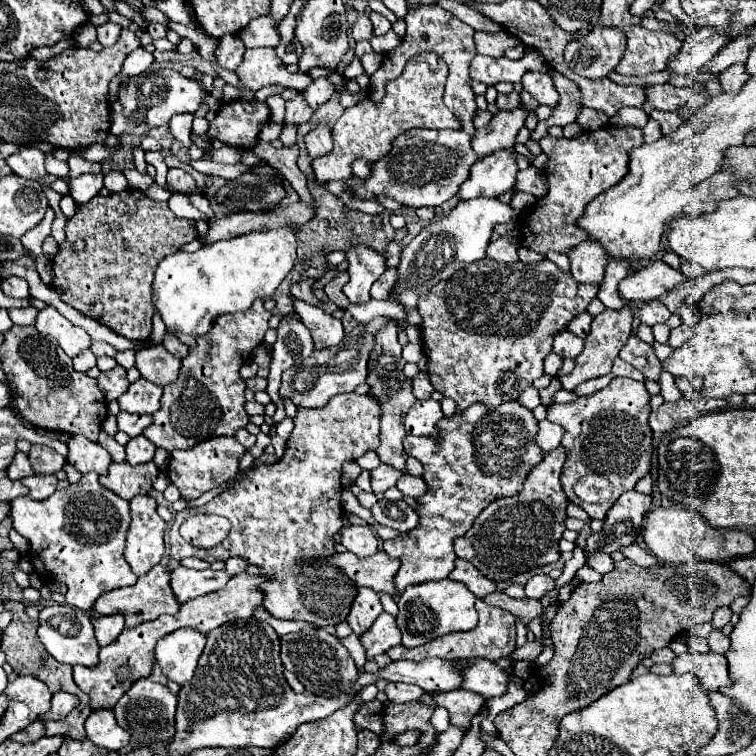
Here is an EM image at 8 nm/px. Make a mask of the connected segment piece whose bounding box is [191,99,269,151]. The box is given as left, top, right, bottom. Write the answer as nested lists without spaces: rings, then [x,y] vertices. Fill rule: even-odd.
[[[237,99],[219,107],[217,117],[209,123],[205,139],[195,133],[191,133],[191,139],[203,151],[209,149],[211,141],[215,139],[229,147],[249,151],[257,143],[257,135],[265,123],[269,123],[269,107],[265,103]]]

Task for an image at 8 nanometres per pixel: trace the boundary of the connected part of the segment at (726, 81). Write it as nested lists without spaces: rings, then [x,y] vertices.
[[[737,63],[737,65],[729,67],[723,75],[719,75],[719,81],[722,87],[721,93],[737,95],[739,87],[747,81],[747,77],[749,77],[749,75],[747,75],[747,71],[745,71],[745,63]]]

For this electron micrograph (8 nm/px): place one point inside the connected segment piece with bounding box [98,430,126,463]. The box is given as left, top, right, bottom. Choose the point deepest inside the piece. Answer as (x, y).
(117, 451)

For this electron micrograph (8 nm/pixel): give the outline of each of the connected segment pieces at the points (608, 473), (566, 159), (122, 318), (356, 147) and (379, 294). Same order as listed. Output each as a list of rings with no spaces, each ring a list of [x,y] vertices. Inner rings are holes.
[[[615,377],[605,389],[601,389],[601,391],[589,395],[589,397],[579,397],[573,403],[553,403],[553,405],[547,407],[547,419],[559,423],[565,429],[565,437],[561,441],[561,445],[567,449],[567,461],[565,461],[563,473],[561,473],[563,491],[565,491],[567,499],[573,501],[573,503],[577,503],[579,507],[583,507],[591,519],[601,519],[603,521],[605,519],[605,513],[619,499],[619,495],[625,493],[625,491],[629,491],[629,489],[633,489],[635,483],[643,475],[649,473],[649,467],[651,467],[651,451],[653,451],[653,445],[651,445],[651,435],[653,433],[651,433],[651,427],[649,427],[649,413],[651,413],[649,393],[647,393],[645,385],[641,381],[633,381],[633,379],[627,379],[627,377]],[[589,473],[603,475],[603,477],[607,477],[611,481],[613,495],[611,495],[609,501],[591,505],[591,503],[583,503],[581,499],[575,497],[573,485],[583,475],[589,475]]]
[[[601,127],[597,131],[581,133],[577,139],[555,139],[543,137],[541,149],[549,155],[545,177],[549,181],[549,191],[545,201],[535,207],[531,219],[523,223],[523,245],[531,247],[533,251],[545,255],[545,251],[553,249],[559,253],[567,253],[571,247],[579,245],[581,241],[589,239],[587,231],[577,227],[577,219],[585,213],[589,201],[597,195],[607,191],[609,187],[617,185],[629,171],[629,151],[631,147],[641,145],[641,129],[627,127]]]
[[[127,189],[121,193],[113,193],[109,197],[93,197],[89,203],[83,203],[77,207],[75,215],[65,225],[67,239],[59,245],[59,253],[53,257],[51,275],[53,275],[53,289],[59,293],[61,301],[75,307],[83,315],[99,321],[101,325],[109,327],[113,333],[125,337],[125,339],[147,339],[151,335],[151,317],[155,313],[153,301],[151,301],[151,283],[155,275],[157,263],[177,253],[181,245],[197,239],[198,232],[195,221],[191,219],[179,219],[173,215],[167,203],[149,199],[143,191]],[[77,239],[85,241],[83,251],[73,251],[73,243]]]
[[[429,51],[409,59],[403,75],[385,85],[385,97],[381,101],[371,99],[371,91],[365,89],[355,107],[345,109],[333,127],[333,151],[321,159],[313,159],[313,173],[319,183],[333,179],[349,179],[353,175],[351,163],[365,159],[375,163],[391,151],[397,135],[411,129],[457,129],[457,117],[443,105],[443,87],[447,81],[447,67],[439,55]]]
[[[389,267],[385,269],[385,273],[373,283],[371,287],[371,297],[373,299],[387,299],[389,297],[389,291],[393,289],[397,281],[397,267]]]

